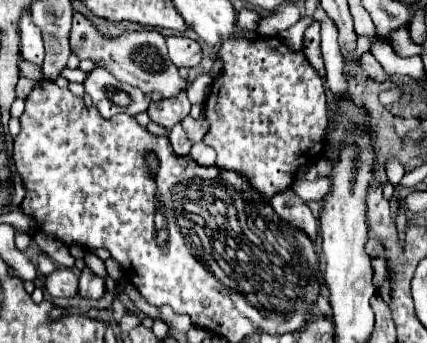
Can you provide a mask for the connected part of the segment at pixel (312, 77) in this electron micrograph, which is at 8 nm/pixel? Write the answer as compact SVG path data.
M260 37L258 41L230 39L220 45L218 55L224 61L220 75L212 81L210 95L206 99L204 117L210 121L210 131L204 143L216 151L216 165L248 177L250 185L270 199L292 185L296 171L302 165L314 165L322 157L326 141L326 95L318 71L306 61L304 53L292 53L278 37Z

